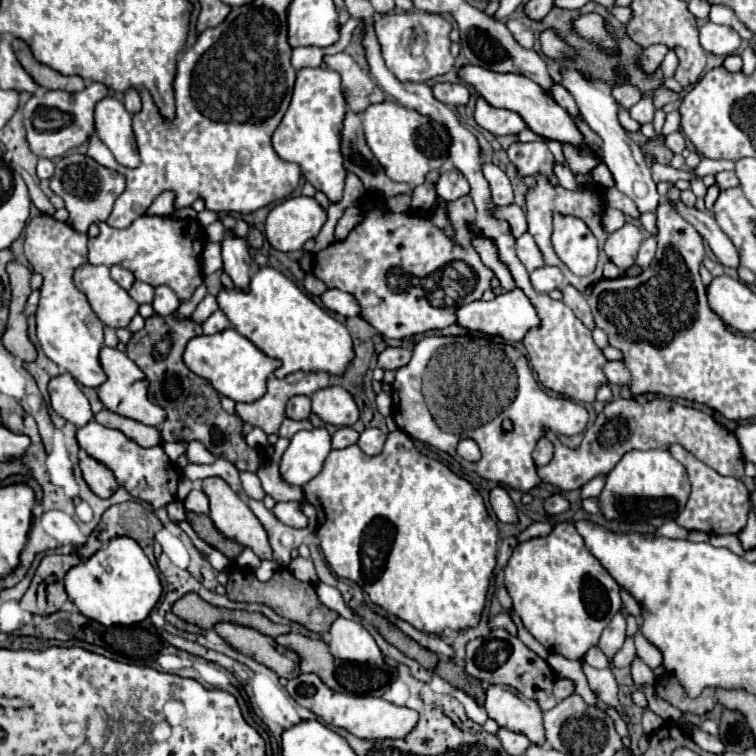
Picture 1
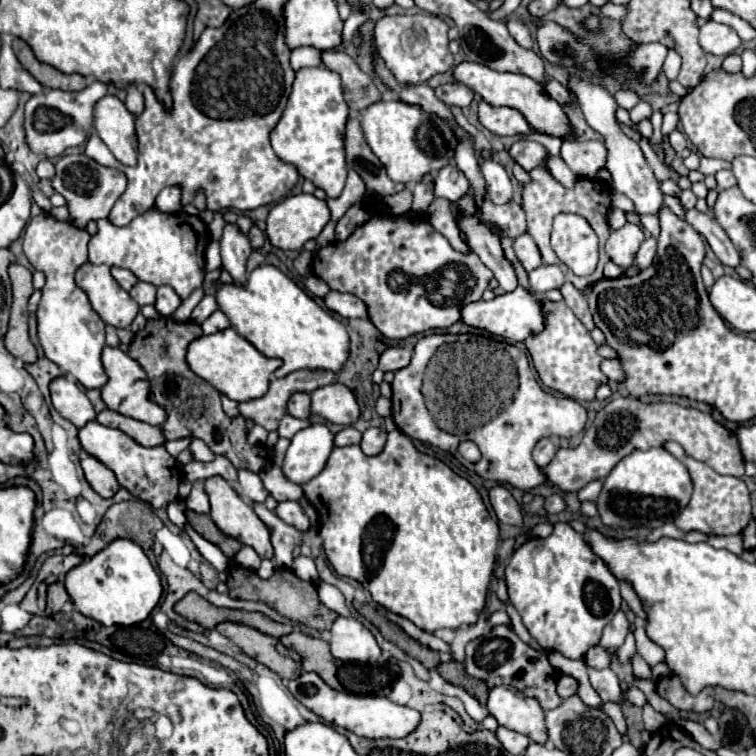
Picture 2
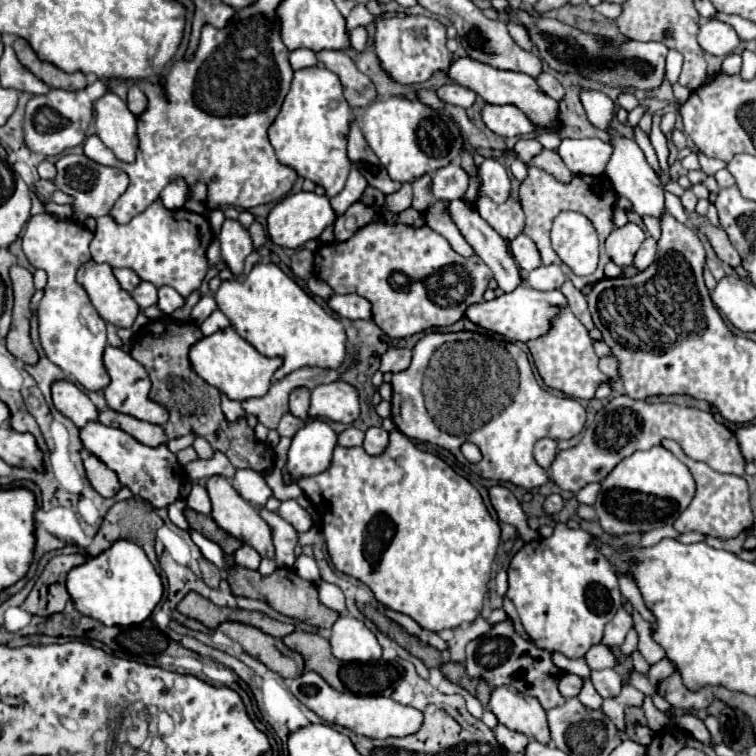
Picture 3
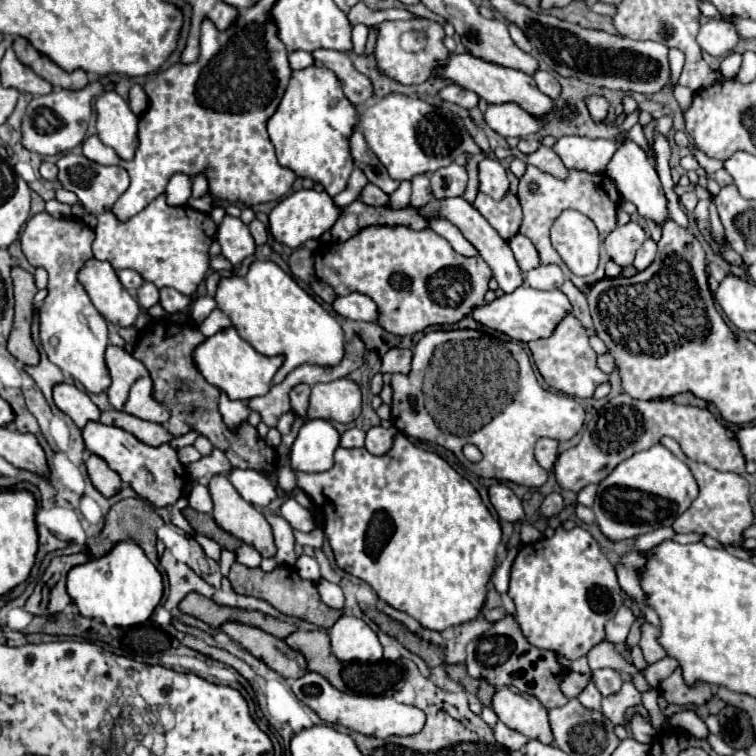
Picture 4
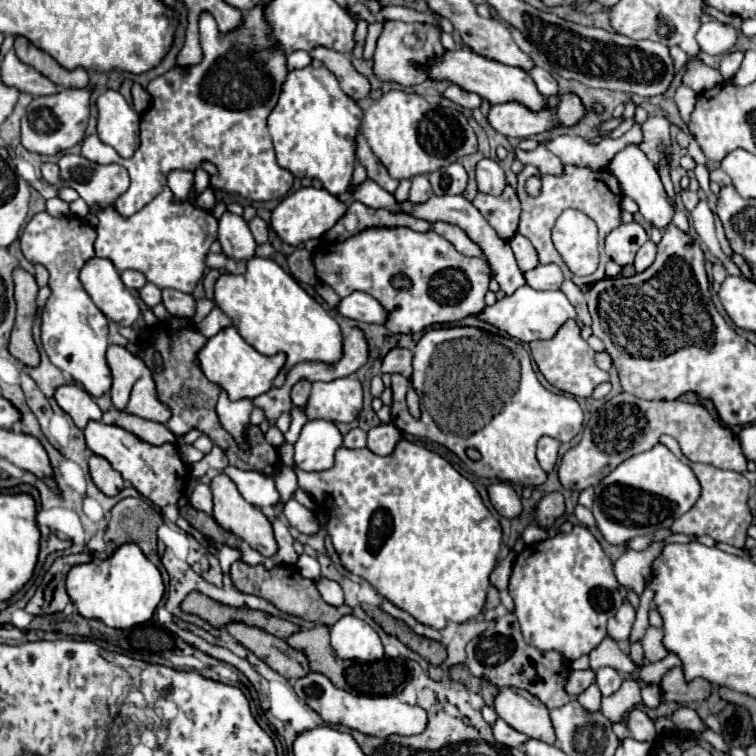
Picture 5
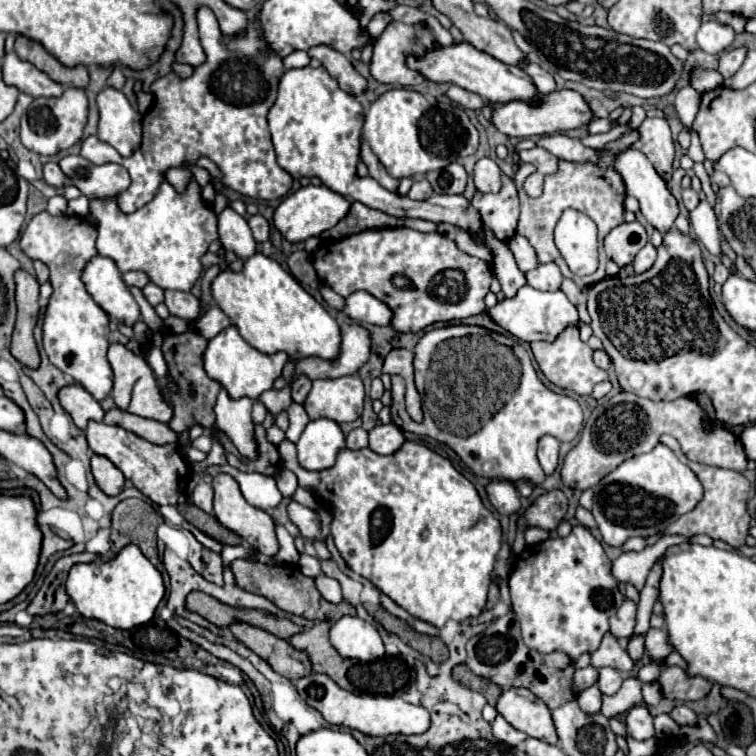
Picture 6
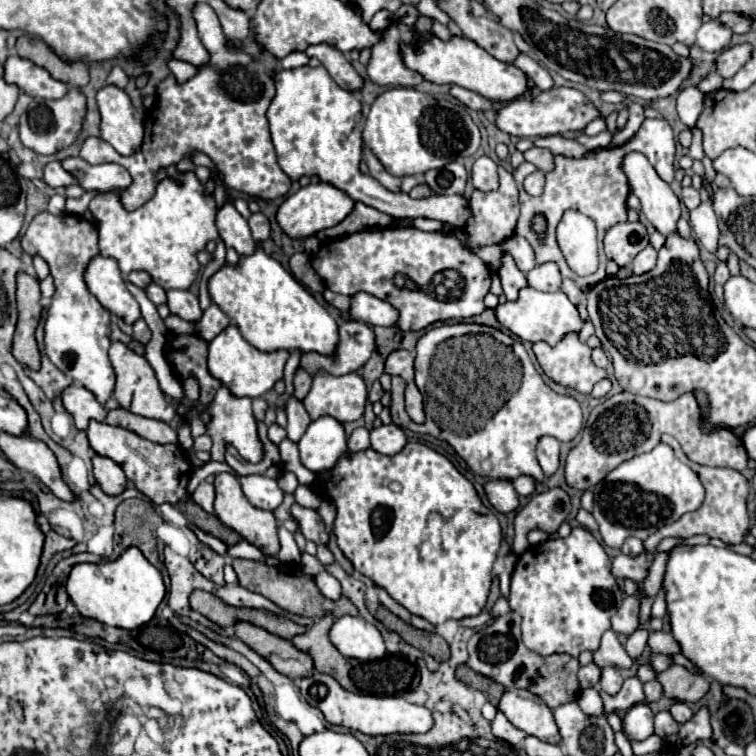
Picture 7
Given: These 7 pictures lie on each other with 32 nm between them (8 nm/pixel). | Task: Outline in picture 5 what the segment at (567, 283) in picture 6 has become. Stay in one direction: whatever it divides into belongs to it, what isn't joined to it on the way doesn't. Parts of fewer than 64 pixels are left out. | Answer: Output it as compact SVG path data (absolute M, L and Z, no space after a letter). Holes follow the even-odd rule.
M564 280L562 282L562 288L560 288L566 296L568 296L568 300L572 302L572 306L576 308L576 314L578 314L578 320L582 322L582 324L586 324L586 326L590 326L592 324L592 320L590 320L590 314L588 314L588 308L586 308L586 298L584 298L584 294L582 294L582 290L572 282L572 280Z

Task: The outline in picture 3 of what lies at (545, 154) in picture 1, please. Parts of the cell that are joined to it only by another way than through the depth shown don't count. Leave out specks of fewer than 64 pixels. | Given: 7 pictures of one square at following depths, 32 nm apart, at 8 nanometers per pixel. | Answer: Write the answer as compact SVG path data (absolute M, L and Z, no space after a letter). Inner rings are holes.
M520 138L518 144L514 146L514 150L518 152L518 158L528 164L532 160L532 156L536 156L542 150L542 144L534 138Z

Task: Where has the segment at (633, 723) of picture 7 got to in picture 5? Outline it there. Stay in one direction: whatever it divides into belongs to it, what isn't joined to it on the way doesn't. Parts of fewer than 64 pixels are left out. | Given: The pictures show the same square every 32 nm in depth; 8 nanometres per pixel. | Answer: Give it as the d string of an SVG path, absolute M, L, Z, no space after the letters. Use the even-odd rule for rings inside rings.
M634 708L626 720L626 726L630 730L630 736L634 740L654 740L656 738L656 730L654 730L654 722L652 718L640 710L640 708Z

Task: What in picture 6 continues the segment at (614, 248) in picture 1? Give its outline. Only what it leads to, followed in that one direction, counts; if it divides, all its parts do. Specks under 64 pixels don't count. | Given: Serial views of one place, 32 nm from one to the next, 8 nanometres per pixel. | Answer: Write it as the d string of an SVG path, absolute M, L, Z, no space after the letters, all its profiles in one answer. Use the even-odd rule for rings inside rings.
M622 222L604 238L604 250L606 256L612 258L618 266L626 266L646 246L646 242L648 234L640 222Z

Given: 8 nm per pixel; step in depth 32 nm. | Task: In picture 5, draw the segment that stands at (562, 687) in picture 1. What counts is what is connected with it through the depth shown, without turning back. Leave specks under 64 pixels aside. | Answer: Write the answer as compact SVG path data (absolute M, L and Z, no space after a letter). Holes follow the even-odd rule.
M588 668L588 670L576 670L568 678L568 694L576 698L580 692L584 692L594 682L596 682L596 672L592 668Z

